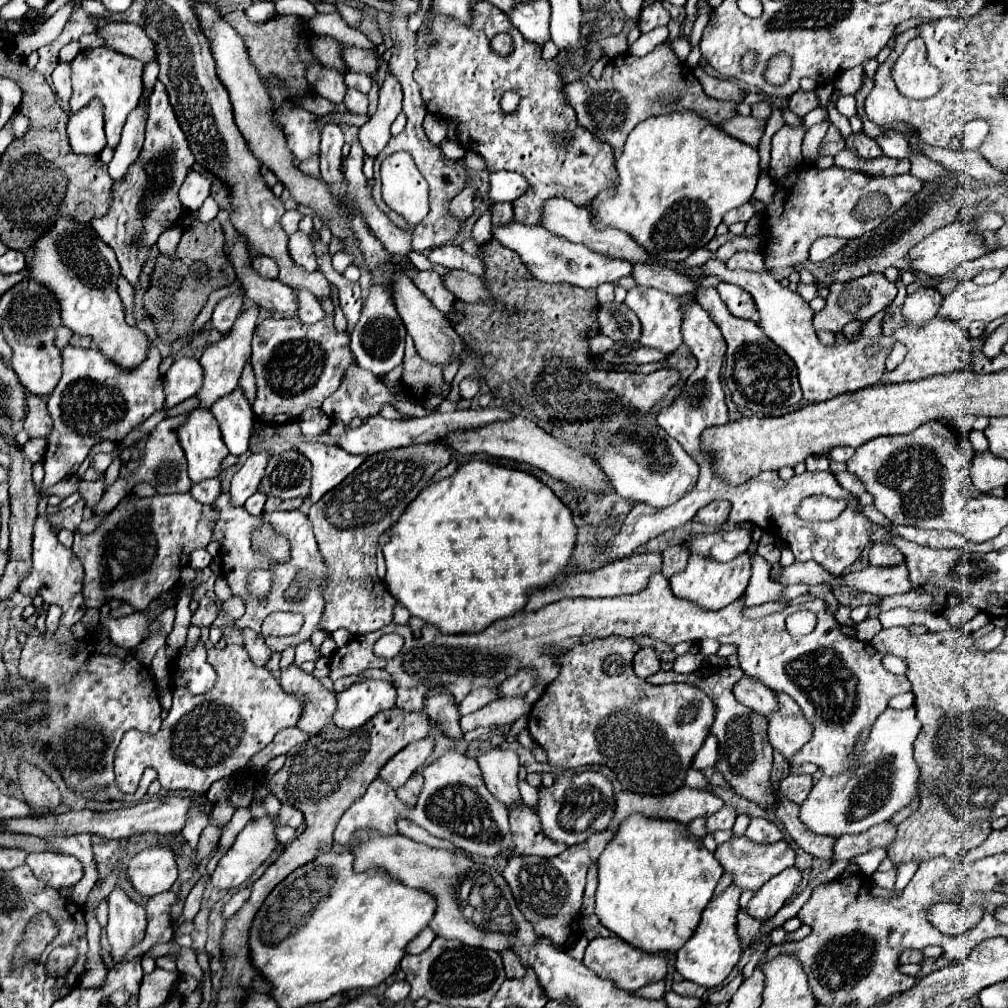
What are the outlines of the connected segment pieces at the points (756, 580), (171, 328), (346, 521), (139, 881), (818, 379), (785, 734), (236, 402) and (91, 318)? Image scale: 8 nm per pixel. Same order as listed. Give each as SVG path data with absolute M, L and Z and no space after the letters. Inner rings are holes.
M752 554L752 578L748 584L748 590L744 594L744 606L758 606L764 602L781 601L785 604L807 602L812 596L803 594L794 600L780 600L784 586L770 580L770 564L766 564L758 554Z
M212 220L208 224L194 222L188 230L184 230L180 244L176 246L174 258L170 258L166 254L158 254L150 286L144 292L146 316L154 322L156 332L162 338L162 342L172 344L178 338L189 336L189 345L192 348L207 347L222 339L226 333L217 331L210 321L197 332L194 332L192 324L194 324L196 316L200 314L200 310L206 306L210 292L230 286L234 280L236 280L236 272L224 250L224 232L222 232L218 220ZM198 262L206 264L206 270L208 270L206 278L196 278L192 274L192 268Z
M412 444L380 452L366 458L342 484L312 504L308 520L312 522L320 554L330 568L326 580L326 610L320 622L324 630L334 632L346 628L352 634L366 634L392 622L398 602L388 594L376 574L378 538L400 518L420 490L428 486L434 472L448 462L450 450L444 444Z
M164 846L146 848L130 860L126 874L140 896L152 898L176 882L176 854Z
M710 258L702 268L704 268L704 276L718 276L722 282L736 284L752 294L756 308L760 312L760 326L762 326L764 334L772 342L776 342L776 346L786 350L798 368L798 378L802 384L804 400L824 402L824 400L836 398L838 394L848 394L848 392L856 392L856 390L874 386L882 380L882 376L886 372L884 360L894 346L894 338L890 338L890 336L878 336L878 338L860 336L858 340L854 340L850 344L834 344L832 348L828 348L818 340L818 336L814 332L814 326L812 326L814 312L808 308L808 302L804 302L800 294L790 292L788 288L780 286L780 282L770 272L760 274L760 272L748 272L748 270L728 270L726 264L718 258ZM868 346L880 346L880 352L876 356L868 356L866 354Z
M776 692L778 710L768 716L768 740L784 756L792 758L808 742L810 726L798 704L784 692Z
M236 388L232 394L220 398L210 410L220 424L220 432L230 454L240 456L248 450L248 440L252 436L254 414L244 394Z
M62 218L40 238L32 252L26 252L26 256L30 266L28 278L40 280L40 284L56 294L64 326L78 336L90 336L98 350L124 370L134 370L146 360L150 348L146 334L124 322L124 308L116 290L116 280L120 276L116 254L96 236L92 226Z

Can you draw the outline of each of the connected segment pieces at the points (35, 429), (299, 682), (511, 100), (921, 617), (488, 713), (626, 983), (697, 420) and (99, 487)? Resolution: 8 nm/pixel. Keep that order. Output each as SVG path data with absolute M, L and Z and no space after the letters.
M28 394L28 416L24 420L24 430L30 438L46 438L52 430L52 418L46 410L46 400L34 394Z
M290 666L282 670L280 686L298 698L304 700L304 710L298 720L298 728L304 732L320 732L324 726L330 724L332 710L336 708L336 692L326 690L312 674L302 672L298 666Z
M506 92L506 94L502 96L502 102L500 102L500 104L502 104L502 110L508 112L508 114L514 112L516 106L518 106L518 102L520 102L518 98L520 98L520 96L518 96L516 92Z
M898 607L890 612L880 612L878 620L882 622L882 628L892 628L892 626L910 626L910 624L924 624L928 616L942 616L930 612L912 612L906 607Z
M498 698L488 702L484 708L460 718L462 732L474 730L478 726L504 726L512 724L516 718L530 712L532 706L524 704L524 698Z
M618 936L590 940L586 954L584 954L584 966L588 966L602 980L612 982L618 990L626 990L626 992L636 992L638 988L658 982L666 976L666 958L664 956L644 954L642 950L632 948L630 944L622 942Z
M690 302L682 310L684 310L682 344L688 348L688 352L698 352L698 368L688 378L688 382L684 386L684 394L680 394L680 398L672 406L662 410L656 416L656 420L666 430L668 436L672 436L674 440L680 442L682 448L692 448L692 456L702 456L700 454L702 430L728 422L728 408L726 408L724 390L720 384L720 368L722 368L724 354L726 354L726 342L718 330L718 326L712 322L708 312L698 302Z
M96 478L96 480L92 480L92 482L80 480L80 488L78 488L78 490L82 492L82 498L84 498L86 506L94 508L94 506L98 504L98 500L102 498L102 492L104 492L104 478Z

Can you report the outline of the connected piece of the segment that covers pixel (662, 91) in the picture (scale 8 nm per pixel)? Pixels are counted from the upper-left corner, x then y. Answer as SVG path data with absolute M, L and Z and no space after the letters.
M664 42L642 58L620 54L606 64L600 78L592 78L590 74L586 74L576 82L566 84L564 92L578 114L580 126L596 134L596 138L608 142L612 148L622 148L634 126L650 116L690 110L716 124L736 114L734 102L720 102L706 96L700 82L690 70L692 68L678 60L670 42Z

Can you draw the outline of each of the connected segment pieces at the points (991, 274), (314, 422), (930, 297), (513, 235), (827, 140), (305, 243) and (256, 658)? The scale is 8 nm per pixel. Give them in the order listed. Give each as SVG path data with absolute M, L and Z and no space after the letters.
M984 270L978 276L974 276L976 284L992 284L1002 276L1002 270Z
M304 410L298 422L304 430L304 436L320 436L330 426L330 418L322 410Z
M920 288L914 294L906 296L902 304L902 318L908 324L924 326L936 316L936 310L940 308L940 294L934 288Z
M516 220L504 226L492 226L492 236L502 246L514 250L522 258L528 272L540 282L568 282L580 288L596 288L604 282L616 284L620 278L630 276L634 268L630 262L594 252L584 244L572 244L564 242L562 238L552 238L552 234L548 234L548 230L544 230L542 226L528 226Z
M830 124L826 136L824 136L822 144L820 144L820 154L822 154L822 156L836 156L836 154L838 154L840 150L844 150L844 148L846 148L846 144L844 144L842 134Z
M296 232L290 236L288 240L288 252L292 254L292 260L302 266L304 270L308 272L314 272L318 266L316 266L316 256L314 256L314 250L312 250L312 242L308 238L308 234L304 232Z
M244 630L242 636L244 636L244 648L248 650L252 662L256 666L264 666L272 656L272 650L266 646L264 636L260 636L260 634L252 632L252 630Z

